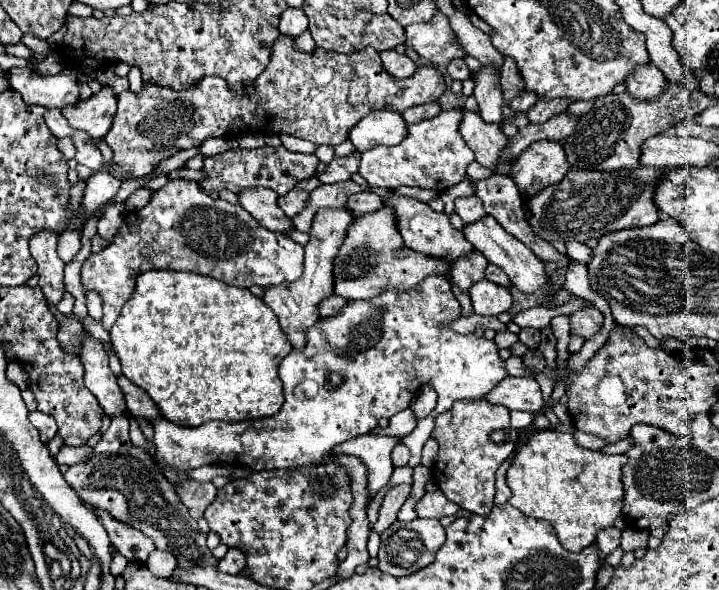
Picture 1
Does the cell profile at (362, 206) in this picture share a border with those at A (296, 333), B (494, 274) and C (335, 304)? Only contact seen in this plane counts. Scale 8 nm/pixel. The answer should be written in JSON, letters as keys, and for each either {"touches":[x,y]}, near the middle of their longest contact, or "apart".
{"A":{"touches":[349,211]},"B":"apart","C":"apart"}

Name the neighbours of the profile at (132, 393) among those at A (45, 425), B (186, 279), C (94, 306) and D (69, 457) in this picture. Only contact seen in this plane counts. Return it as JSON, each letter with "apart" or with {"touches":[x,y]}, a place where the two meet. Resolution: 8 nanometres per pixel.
{"A":"apart","B":{"touches":[143,391]},"C":"apart","D":"apart"}

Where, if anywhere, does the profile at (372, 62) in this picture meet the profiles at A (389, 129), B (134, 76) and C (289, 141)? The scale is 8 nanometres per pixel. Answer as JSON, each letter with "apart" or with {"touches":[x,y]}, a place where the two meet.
{"A":{"touches":[367,114]},"B":{"touches":[139,92]},"C":{"touches":[298,137]}}

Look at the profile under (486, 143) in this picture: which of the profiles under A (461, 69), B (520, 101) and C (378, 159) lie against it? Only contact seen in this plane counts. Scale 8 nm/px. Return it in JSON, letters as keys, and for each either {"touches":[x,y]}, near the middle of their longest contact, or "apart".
{"A":"apart","B":"apart","C":{"touches":[462,137]}}

